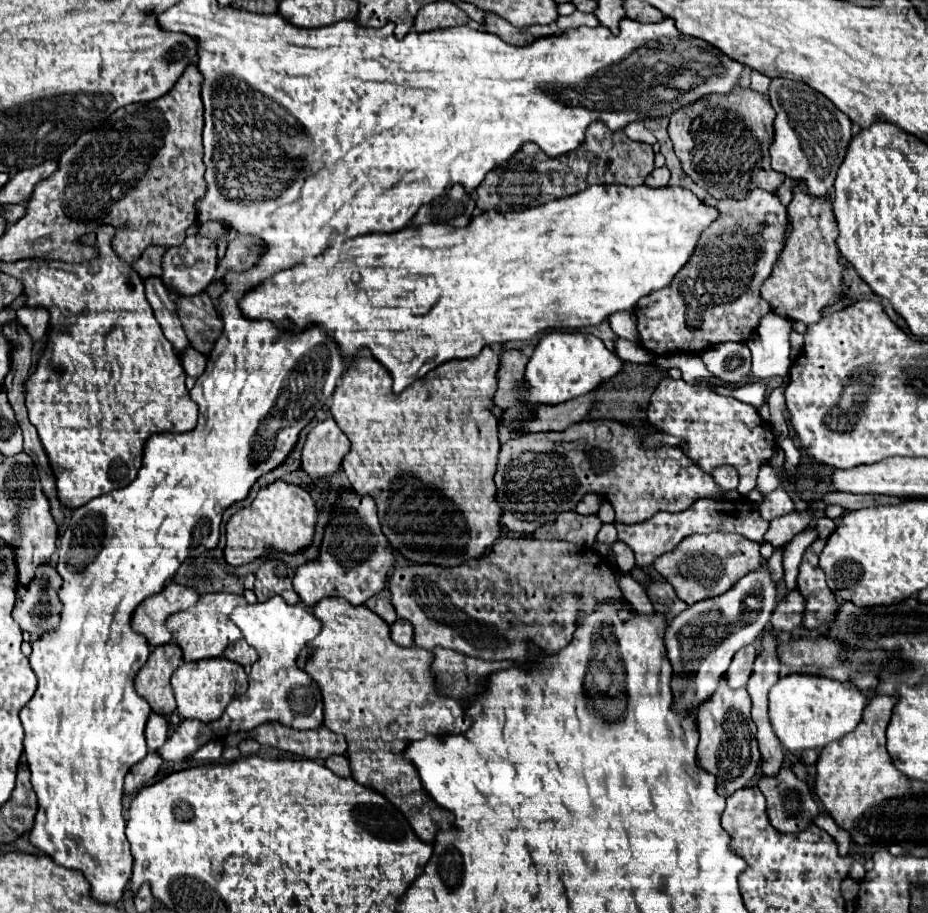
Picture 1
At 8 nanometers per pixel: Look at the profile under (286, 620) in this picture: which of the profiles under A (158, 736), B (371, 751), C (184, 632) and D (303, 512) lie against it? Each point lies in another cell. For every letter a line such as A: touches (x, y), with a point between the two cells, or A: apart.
A: touches (164, 741)
B: touches (319, 691)
C: touches (232, 620)
D: apart

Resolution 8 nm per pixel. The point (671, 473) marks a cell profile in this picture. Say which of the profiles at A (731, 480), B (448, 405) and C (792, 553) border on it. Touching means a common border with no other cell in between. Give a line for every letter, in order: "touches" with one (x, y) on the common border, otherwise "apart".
A: touches (717, 483)
B: touches (495, 487)
C: apart

